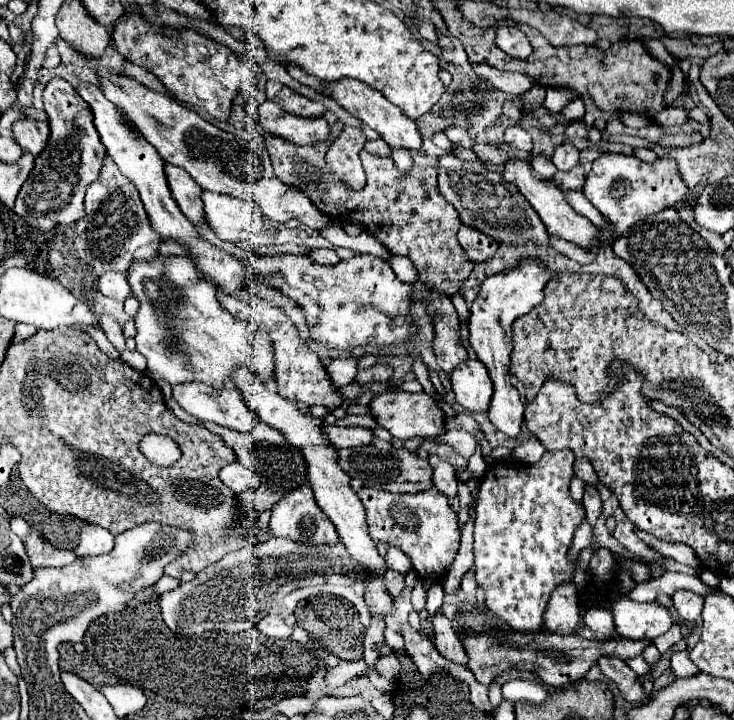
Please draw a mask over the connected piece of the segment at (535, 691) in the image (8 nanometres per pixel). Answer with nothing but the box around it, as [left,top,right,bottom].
[501,680,547,704]

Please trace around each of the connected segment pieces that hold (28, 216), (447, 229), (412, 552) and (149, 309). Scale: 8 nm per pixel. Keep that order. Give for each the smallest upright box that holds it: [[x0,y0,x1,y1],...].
[[13,78,105,232],[263,134,473,296],[357,486,461,582],[127,256,273,388]]

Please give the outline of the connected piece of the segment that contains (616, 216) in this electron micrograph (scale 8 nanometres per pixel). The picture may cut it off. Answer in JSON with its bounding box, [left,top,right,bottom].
[583,152,685,244]

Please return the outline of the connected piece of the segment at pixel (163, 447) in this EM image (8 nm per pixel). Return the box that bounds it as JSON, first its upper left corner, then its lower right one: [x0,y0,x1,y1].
[141,434,181,466]

